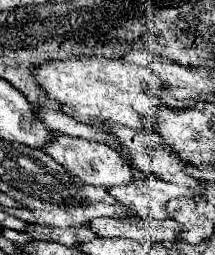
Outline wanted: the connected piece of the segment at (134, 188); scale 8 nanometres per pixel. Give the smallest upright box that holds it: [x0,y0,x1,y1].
[109,178,199,219]

